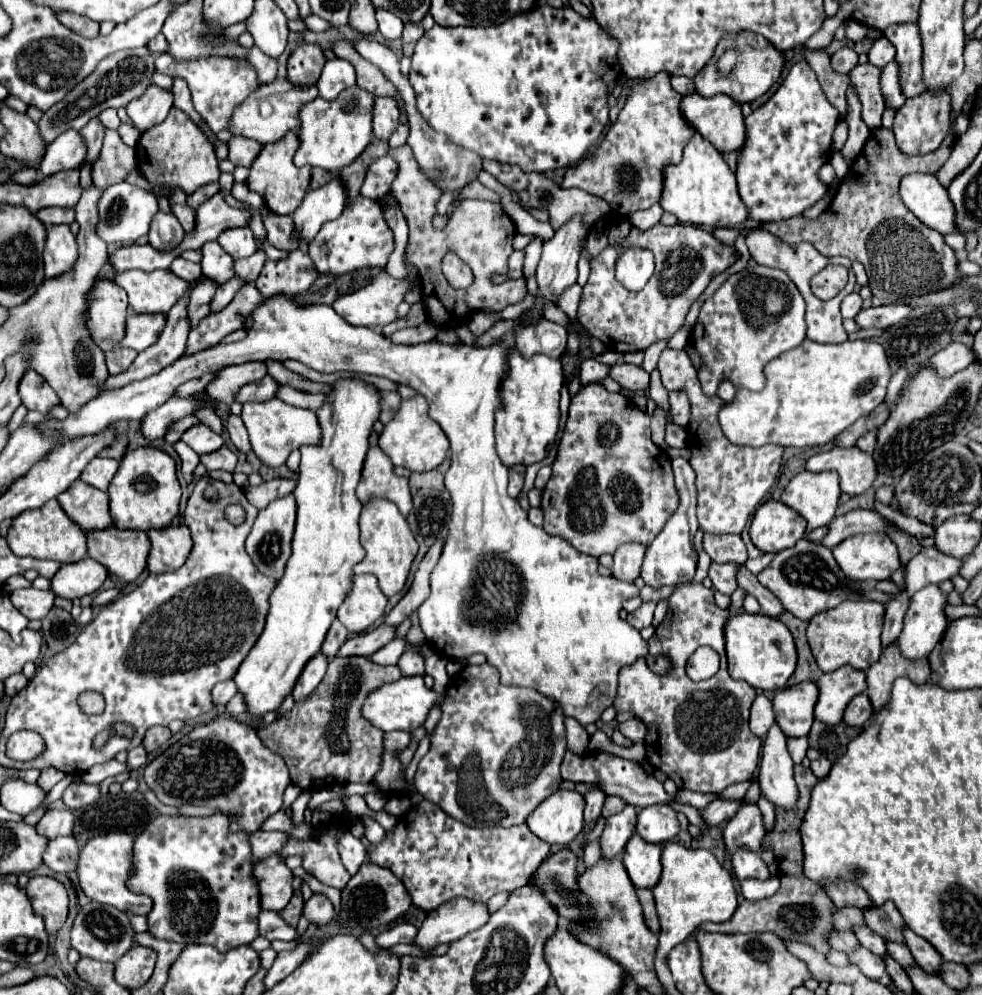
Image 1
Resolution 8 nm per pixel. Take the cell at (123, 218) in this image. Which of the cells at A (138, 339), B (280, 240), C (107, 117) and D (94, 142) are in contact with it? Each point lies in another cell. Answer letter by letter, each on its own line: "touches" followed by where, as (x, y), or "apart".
A: apart
B: apart
C: apart
D: apart

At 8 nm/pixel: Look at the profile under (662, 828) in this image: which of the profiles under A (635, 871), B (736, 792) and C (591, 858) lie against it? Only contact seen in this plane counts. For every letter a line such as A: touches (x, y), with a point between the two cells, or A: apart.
A: touches (645, 840)
B: apart
C: apart

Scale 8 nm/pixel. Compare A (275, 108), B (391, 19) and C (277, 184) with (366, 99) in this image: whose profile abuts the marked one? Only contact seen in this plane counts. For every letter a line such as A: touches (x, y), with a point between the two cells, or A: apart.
A: touches (299, 112)
B: apart
C: touches (296, 151)

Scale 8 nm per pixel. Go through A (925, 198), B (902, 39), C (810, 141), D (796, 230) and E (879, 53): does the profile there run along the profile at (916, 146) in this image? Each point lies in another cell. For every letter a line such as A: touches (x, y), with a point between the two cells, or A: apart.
A: apart
B: touches (917, 94)
C: apart
D: touches (911, 154)
E: apart

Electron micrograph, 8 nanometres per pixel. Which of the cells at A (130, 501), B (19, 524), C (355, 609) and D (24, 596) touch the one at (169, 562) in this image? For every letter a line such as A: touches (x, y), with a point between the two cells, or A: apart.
A: touches (158, 528)
B: apart
C: apart
D: apart

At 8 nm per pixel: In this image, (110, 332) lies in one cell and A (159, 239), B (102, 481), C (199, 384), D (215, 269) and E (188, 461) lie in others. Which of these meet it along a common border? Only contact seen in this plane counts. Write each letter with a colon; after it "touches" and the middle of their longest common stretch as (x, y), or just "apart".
A: apart
B: apart
C: apart
D: apart
E: apart

